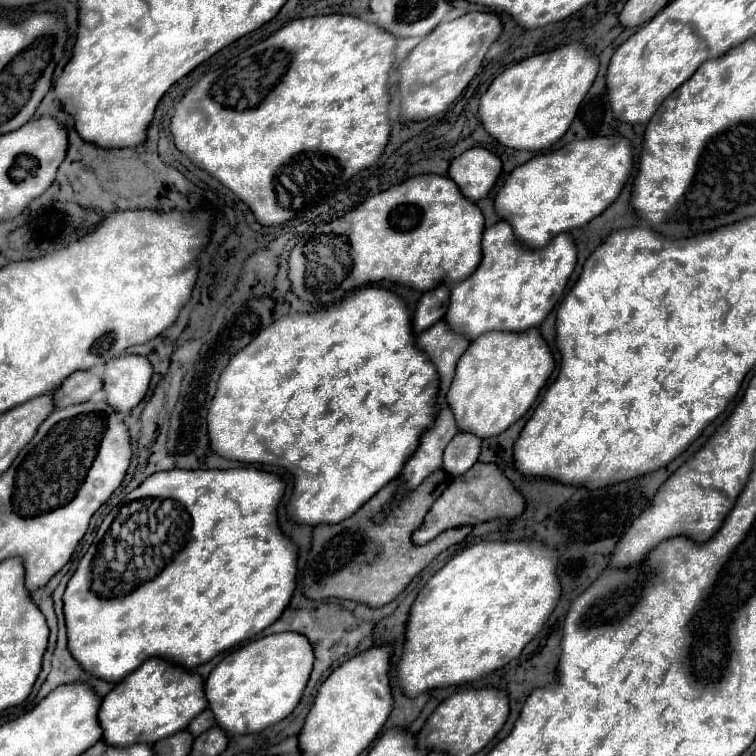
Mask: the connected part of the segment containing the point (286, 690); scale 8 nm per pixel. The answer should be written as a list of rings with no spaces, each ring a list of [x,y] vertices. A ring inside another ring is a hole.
[[[277,633],[277,635],[267,635],[255,641],[249,641],[241,645],[239,649],[231,651],[209,675],[205,681],[205,699],[209,703],[209,709],[215,715],[217,727],[221,727],[229,737],[235,735],[251,735],[259,733],[279,721],[283,721],[299,703],[301,693],[307,685],[307,679],[313,669],[313,647],[303,635],[293,635],[293,633]]]

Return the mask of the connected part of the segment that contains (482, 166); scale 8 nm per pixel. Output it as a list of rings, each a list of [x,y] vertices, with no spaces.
[[[475,147],[473,151],[465,151],[463,155],[451,161],[447,177],[457,183],[463,197],[477,203],[491,191],[499,173],[501,173],[499,157],[495,157],[487,149]]]

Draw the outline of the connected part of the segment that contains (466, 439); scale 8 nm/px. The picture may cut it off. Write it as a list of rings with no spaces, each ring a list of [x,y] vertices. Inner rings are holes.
[[[459,431],[445,449],[445,455],[443,455],[445,473],[451,477],[463,475],[475,465],[479,451],[481,451],[481,439],[471,433]]]

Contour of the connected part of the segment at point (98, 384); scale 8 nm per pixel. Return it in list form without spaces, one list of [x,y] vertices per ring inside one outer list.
[[[77,371],[69,379],[63,381],[63,385],[55,391],[57,407],[69,407],[73,403],[89,401],[93,393],[103,389],[103,379],[95,371]]]

